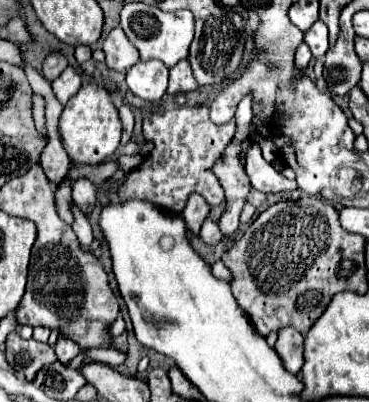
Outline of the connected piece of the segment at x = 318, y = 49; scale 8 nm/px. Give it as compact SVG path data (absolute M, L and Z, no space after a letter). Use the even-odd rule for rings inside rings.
M317 21L307 33L305 33L305 43L309 45L313 57L323 57L327 47L329 47L329 35L327 35L327 25Z

